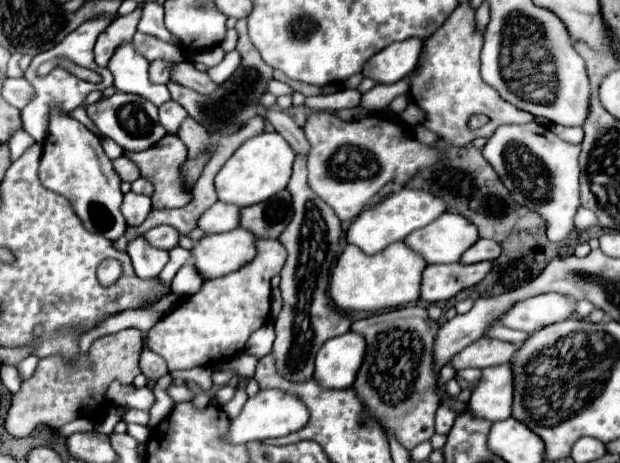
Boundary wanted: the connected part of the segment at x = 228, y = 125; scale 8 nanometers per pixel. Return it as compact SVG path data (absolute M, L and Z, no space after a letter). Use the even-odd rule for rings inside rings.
M238 20L236 30L238 30L236 50L240 52L242 62L240 62L238 70L232 74L232 78L226 80L224 84L220 84L214 94L204 96L204 94L190 90L190 88L178 86L176 82L168 82L168 90L172 94L172 100L176 100L180 106L184 106L188 116L198 120L208 132L232 134L232 132L238 132L250 118L254 118L256 116L256 104L260 102L260 98L268 90L268 82L272 80L272 74L274 74L274 68L266 66L266 62L262 62L258 50L254 50L254 46L248 38L248 32L246 32L246 20Z

